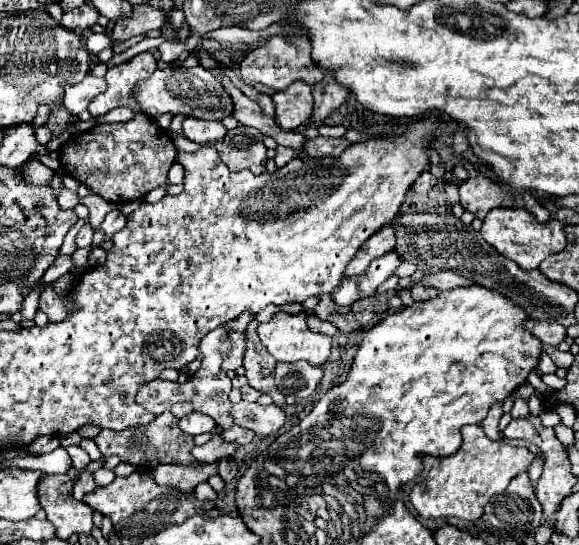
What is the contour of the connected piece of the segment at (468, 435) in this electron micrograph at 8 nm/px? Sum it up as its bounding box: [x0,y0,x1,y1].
[411,426,535,520]

